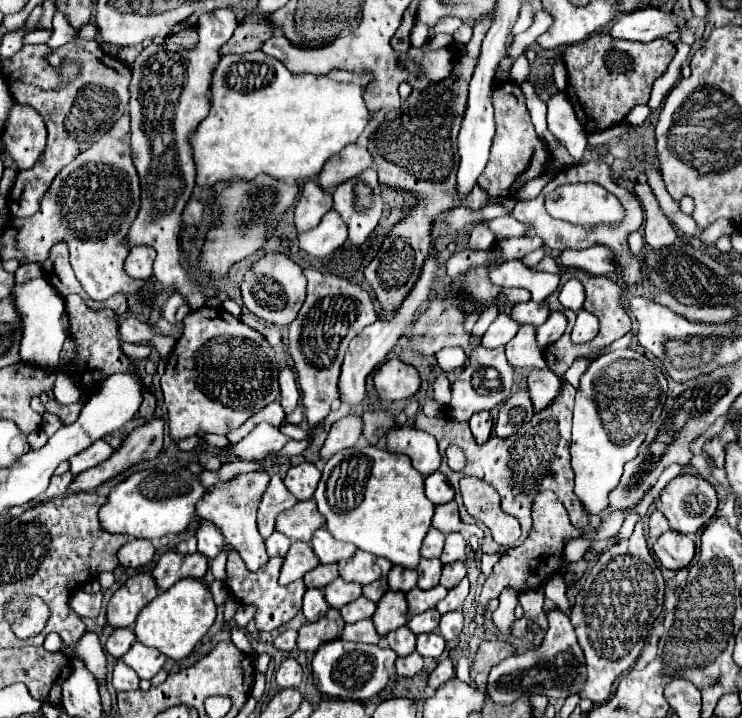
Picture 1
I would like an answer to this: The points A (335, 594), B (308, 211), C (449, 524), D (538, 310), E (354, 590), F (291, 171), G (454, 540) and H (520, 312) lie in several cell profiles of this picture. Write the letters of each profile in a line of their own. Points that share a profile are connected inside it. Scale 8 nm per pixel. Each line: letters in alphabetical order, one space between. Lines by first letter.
A E
B
C
D H
F
G

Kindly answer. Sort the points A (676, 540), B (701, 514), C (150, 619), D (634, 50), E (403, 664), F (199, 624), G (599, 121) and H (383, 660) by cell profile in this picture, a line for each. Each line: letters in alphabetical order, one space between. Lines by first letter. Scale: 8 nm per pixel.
A
B
C F
D G
E
H

